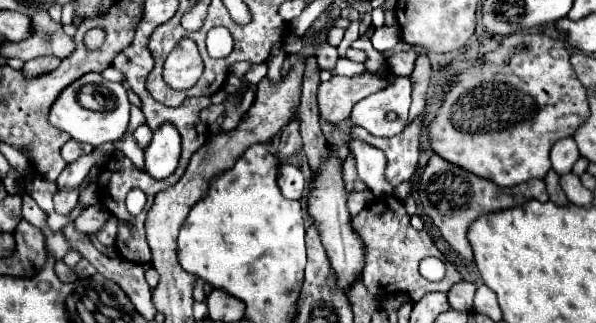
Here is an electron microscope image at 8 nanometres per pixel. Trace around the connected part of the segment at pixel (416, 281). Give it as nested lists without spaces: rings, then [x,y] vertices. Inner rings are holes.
[[[389,196],[383,202],[375,200],[365,206],[353,220],[353,230],[365,244],[365,268],[361,274],[361,282],[375,298],[387,298],[391,294],[407,294],[413,302],[421,300],[431,292],[449,292],[449,288],[461,282],[461,274],[455,264],[447,262],[447,258],[437,250],[435,242],[425,230],[415,230],[409,222],[409,214],[405,212],[403,202],[397,196]],[[427,256],[437,256],[445,262],[447,274],[441,282],[429,282],[419,274],[419,262]]]

